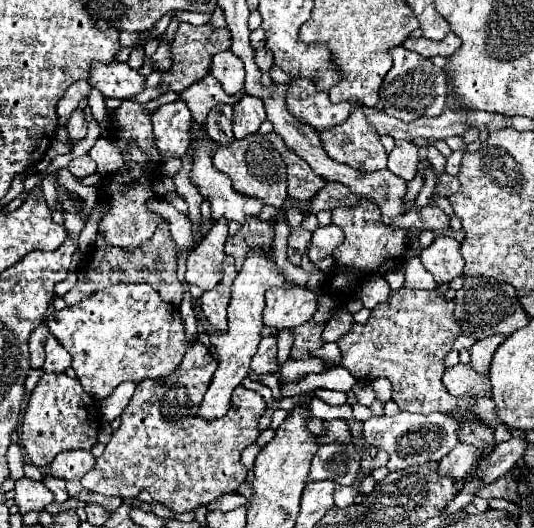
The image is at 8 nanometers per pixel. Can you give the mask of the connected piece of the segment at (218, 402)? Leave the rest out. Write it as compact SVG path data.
M253 251L247 255L239 275L233 281L231 291L231 303L227 309L229 317L229 329L225 335L213 335L211 337L211 353L217 357L217 371L211 379L211 385L199 405L199 415L205 421L215 421L227 415L231 407L231 395L237 385L243 383L243 379L249 375L249 361L257 351L257 345L261 341L261 329L263 329L263 309L265 309L265 291L269 287L293 287L291 283L283 281L279 275L275 261L269 253Z

